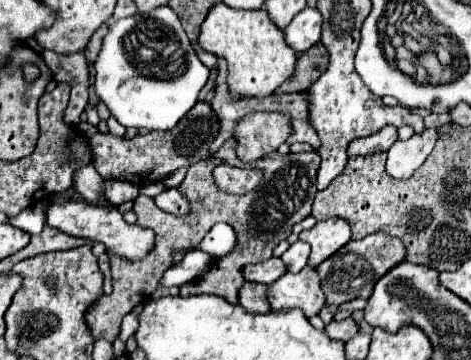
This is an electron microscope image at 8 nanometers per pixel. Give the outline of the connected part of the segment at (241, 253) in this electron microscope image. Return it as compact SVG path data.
M272 152L256 160L252 166L264 170L264 180L258 186L258 190L252 190L250 194L244 194L244 196L224 194L216 190L214 180L210 178L210 166L206 166L204 162L198 162L198 166L190 166L186 172L186 178L178 186L178 190L190 200L190 212L186 216L170 218L170 214L162 212L154 204L154 198L150 196L138 196L134 200L134 212L138 214L138 224L144 228L152 228L156 232L156 246L150 252L150 256L144 258L142 262L126 262L126 260L112 258L110 254L110 266L114 274L114 292L110 296L100 296L90 306L88 316L86 316L94 338L104 338L108 342L114 342L116 336L120 334L122 316L128 314L136 304L152 296L158 282L162 280L162 274L172 264L174 254L186 252L188 248L200 244L200 240L216 222L228 222L236 228L238 246L234 248L232 254L214 262L214 266L210 266L210 270L200 280L182 286L180 294L182 296L216 294L216 296L226 298L230 304L238 304L238 290L244 284L244 278L240 278L244 266L268 260L272 256L272 250L282 240L288 238L292 226L304 220L306 216L310 216L310 208L312 208L310 200L316 194L314 182L316 182L316 170L320 166L320 156L310 158L308 162L304 160L300 164L300 154Z

